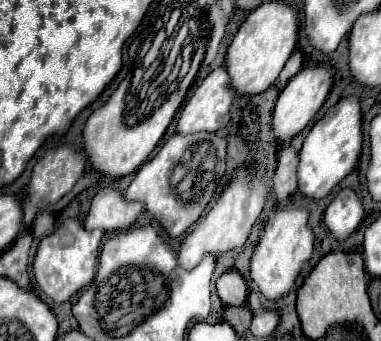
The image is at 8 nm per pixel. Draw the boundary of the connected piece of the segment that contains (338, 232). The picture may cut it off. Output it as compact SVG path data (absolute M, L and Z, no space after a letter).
M351 188L341 190L333 198L333 202L327 206L323 220L325 220L327 228L329 228L329 232L339 242L349 238L363 220L363 206L361 206L359 196Z

